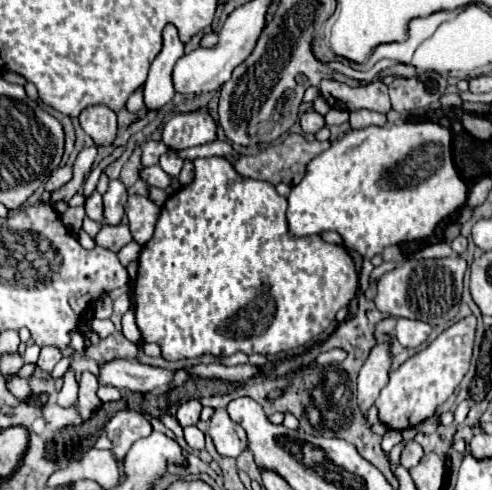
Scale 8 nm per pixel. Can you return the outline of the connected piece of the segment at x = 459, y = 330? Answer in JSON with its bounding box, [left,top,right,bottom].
[376,316,476,430]

